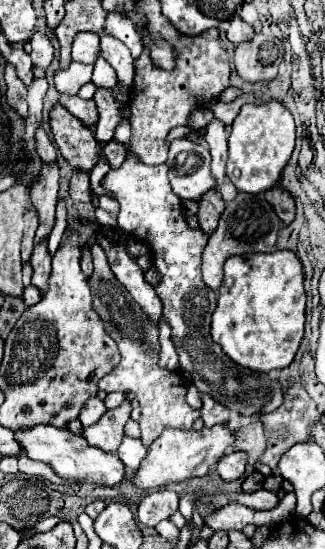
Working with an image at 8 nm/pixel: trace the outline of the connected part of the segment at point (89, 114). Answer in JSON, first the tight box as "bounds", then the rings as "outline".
{"bounds":[60,94,98,130],"outline":[[[62,94],[60,96],[60,104],[78,120],[82,120],[86,126],[90,126],[92,130],[96,128],[98,122],[98,112],[96,112],[96,104],[94,100],[82,100],[78,96],[70,96],[70,94]]]}

